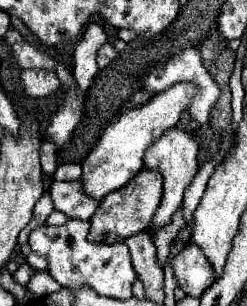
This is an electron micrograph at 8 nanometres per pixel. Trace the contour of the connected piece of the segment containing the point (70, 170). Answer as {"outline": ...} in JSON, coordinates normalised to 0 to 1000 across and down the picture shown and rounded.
{"outline":[[[251,536],[235,542],[219,588],[324,588],[332,542],[324,536]]]}

